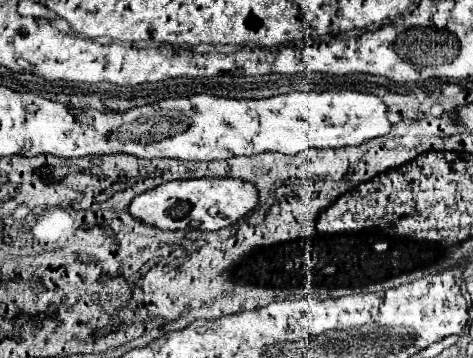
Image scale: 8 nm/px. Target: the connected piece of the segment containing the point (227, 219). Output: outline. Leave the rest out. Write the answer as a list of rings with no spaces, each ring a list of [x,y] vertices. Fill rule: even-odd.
[[[192,178],[192,180],[174,180],[164,182],[154,190],[148,190],[136,196],[128,212],[156,228],[164,230],[186,230],[192,228],[194,220],[202,220],[200,230],[220,230],[230,224],[236,224],[258,204],[258,192],[252,182],[238,178]]]

